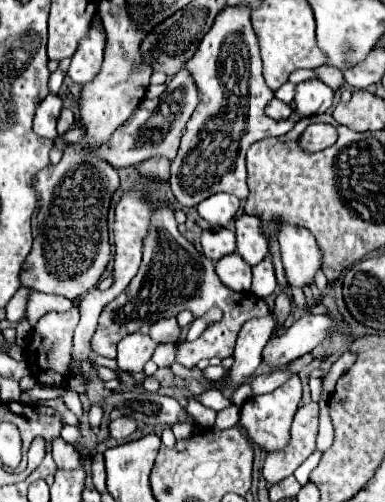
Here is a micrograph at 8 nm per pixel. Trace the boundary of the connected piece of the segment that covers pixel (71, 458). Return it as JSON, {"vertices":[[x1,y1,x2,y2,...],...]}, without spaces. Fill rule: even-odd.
{"vertices":[[57,436,51,440,51,448,53,448,53,460,61,470,73,470,79,466,79,456,77,456,73,444,69,444]]}

